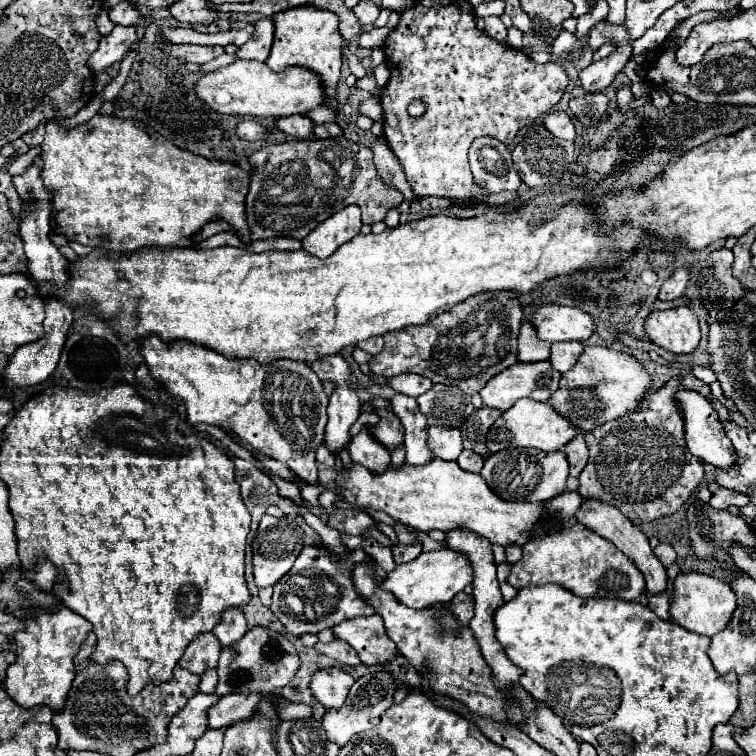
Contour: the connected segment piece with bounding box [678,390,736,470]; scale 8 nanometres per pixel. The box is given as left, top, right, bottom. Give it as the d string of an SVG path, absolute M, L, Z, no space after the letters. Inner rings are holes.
M682 390L678 392L678 400L682 402L682 412L686 414L686 444L690 448L690 452L694 456L698 456L700 460L714 464L722 470L730 470L736 466L736 450L732 446L732 442L726 438L726 432L722 428L722 422L716 414L716 410L712 408L712 404L708 400L704 400L702 396L696 396L696 392L690 390Z

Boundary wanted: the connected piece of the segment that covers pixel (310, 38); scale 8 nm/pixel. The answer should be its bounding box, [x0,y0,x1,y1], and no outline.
[266,4,344,108]

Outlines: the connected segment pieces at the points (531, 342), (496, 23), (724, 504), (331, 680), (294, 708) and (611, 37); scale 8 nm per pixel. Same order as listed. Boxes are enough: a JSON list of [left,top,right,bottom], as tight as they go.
[[518,318,550,362],[484,16,506,42],[710,488,750,508],[312,668,354,708],[276,703,313,721],[590,20,628,52]]

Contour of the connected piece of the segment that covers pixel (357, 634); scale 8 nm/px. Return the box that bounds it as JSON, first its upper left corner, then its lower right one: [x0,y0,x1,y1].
[332,614,398,664]

